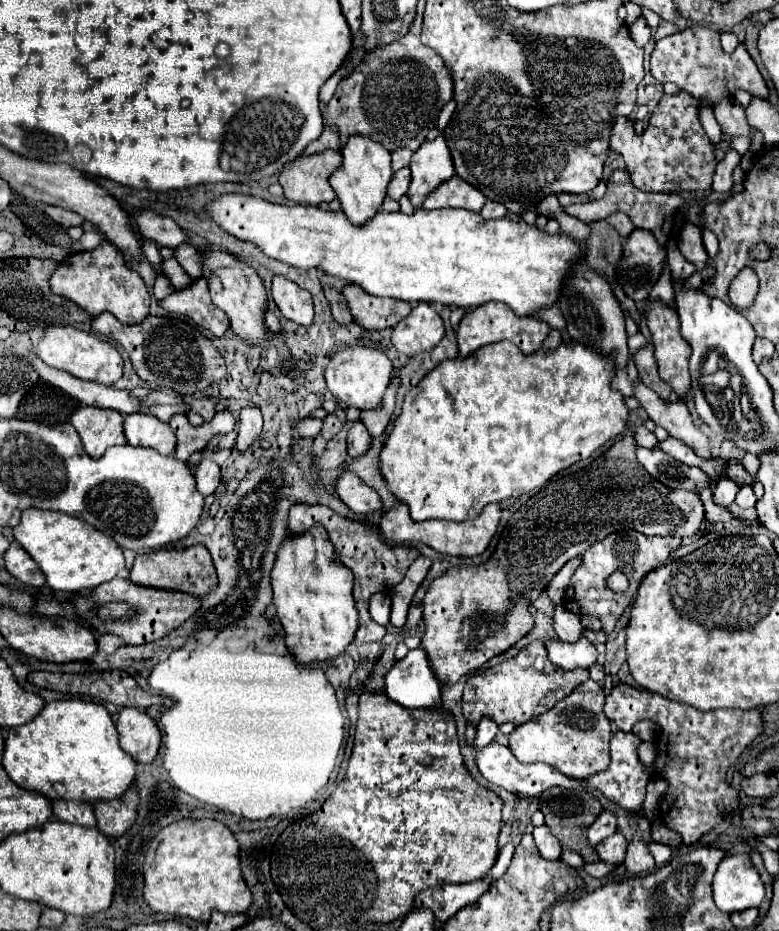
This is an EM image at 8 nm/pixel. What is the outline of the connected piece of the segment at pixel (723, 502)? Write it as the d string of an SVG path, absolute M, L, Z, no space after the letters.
M720 478L718 484L716 484L716 488L714 488L714 498L712 500L718 506L730 506L734 502L738 490L740 490L740 484L732 484L732 480Z

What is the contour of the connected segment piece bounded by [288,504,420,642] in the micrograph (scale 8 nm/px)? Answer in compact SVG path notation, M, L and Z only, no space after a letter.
M294 504L290 508L290 516L288 516L288 530L290 534L300 534L304 530L308 530L312 524L320 522L326 532L330 542L334 544L340 560L354 572L354 602L358 608L358 630L356 630L356 640L360 642L374 642L374 640L382 640L386 634L386 628L376 624L370 614L368 614L368 600L374 592L378 590L390 590L392 584L398 584L406 570L410 568L410 564L420 556L420 552L416 548L404 548L404 546L388 546L382 542L382 534L380 530L366 526L362 522L350 520L346 516L336 514L334 510L330 510L328 506L322 504Z

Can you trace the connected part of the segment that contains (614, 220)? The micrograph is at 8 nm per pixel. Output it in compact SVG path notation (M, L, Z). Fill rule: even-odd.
M616 212L616 214L608 216L606 220L622 238L626 238L634 230L634 224L628 220L628 216L624 216L624 212Z

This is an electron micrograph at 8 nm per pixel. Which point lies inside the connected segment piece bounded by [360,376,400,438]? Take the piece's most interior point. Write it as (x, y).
(375, 420)

